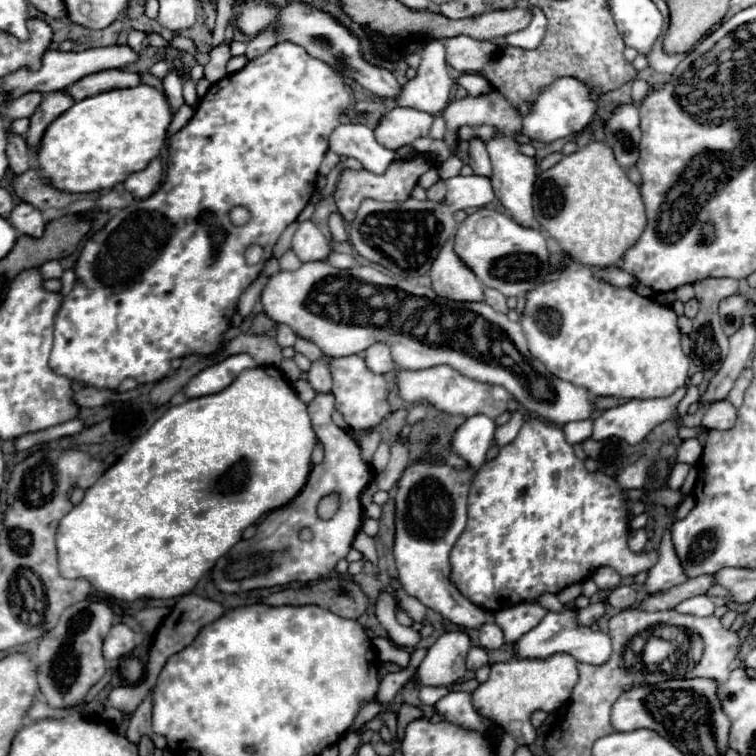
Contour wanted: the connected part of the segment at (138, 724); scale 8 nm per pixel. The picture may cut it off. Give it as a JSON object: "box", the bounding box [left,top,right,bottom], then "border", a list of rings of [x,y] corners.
{"box":[127,697,151,743],"border":[[[147,697],[141,707],[137,707],[137,711],[133,713],[133,717],[129,719],[129,729],[127,729],[127,739],[131,743],[139,743],[141,735],[151,733],[151,697]]]}

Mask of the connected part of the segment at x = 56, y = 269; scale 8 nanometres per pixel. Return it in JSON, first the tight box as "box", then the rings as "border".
{"box":[39,261,63,279],"border":[[[47,261],[39,267],[39,273],[43,275],[43,279],[59,279],[63,275],[63,269],[59,261]]]}

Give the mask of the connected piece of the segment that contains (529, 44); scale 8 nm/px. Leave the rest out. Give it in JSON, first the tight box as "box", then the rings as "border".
{"box":[504,6,547,49],"border":[[[533,6],[530,10],[533,13],[531,23],[523,31],[517,31],[505,37],[504,41],[507,44],[513,45],[513,47],[520,47],[521,49],[535,49],[535,47],[539,47],[539,43],[545,37],[547,19],[545,19],[543,11],[538,7]]]}

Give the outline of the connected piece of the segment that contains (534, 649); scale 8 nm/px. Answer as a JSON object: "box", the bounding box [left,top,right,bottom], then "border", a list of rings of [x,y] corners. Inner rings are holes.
{"box":[515,609,613,665],"border":[[[565,609],[563,613],[551,613],[549,611],[537,627],[533,627],[529,633],[525,633],[517,641],[517,645],[515,645],[517,657],[521,657],[521,659],[543,659],[543,657],[549,657],[553,653],[569,653],[579,663],[589,663],[589,665],[607,663],[611,653],[613,653],[611,637],[603,631],[591,631],[589,627],[577,627],[577,623],[573,623],[573,619],[575,619],[575,613],[571,613],[569,609]]]}

